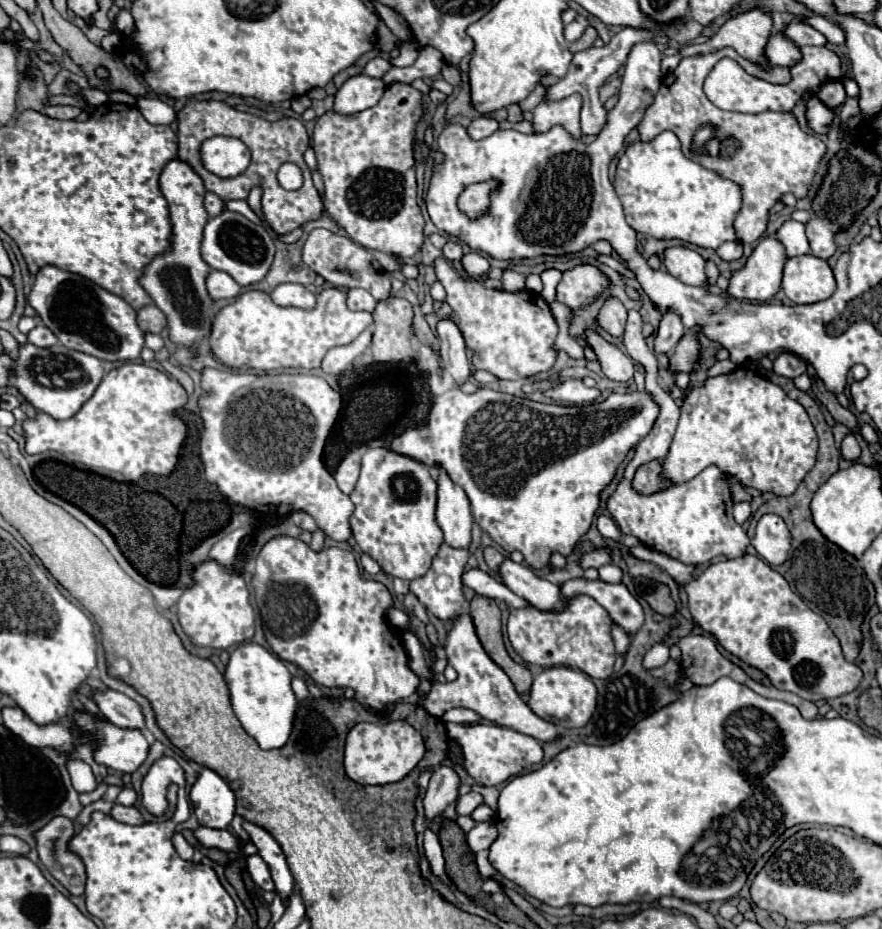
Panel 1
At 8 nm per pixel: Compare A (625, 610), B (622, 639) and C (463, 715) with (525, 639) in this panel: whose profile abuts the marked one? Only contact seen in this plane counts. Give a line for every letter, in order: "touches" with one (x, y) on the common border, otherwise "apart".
A: touches (596, 602)
B: touches (612, 638)
C: apart

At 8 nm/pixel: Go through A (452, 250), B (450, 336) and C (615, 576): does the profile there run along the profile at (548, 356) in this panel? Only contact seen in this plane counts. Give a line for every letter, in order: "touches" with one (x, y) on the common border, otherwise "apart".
A: touches (446, 259)
B: touches (460, 332)
C: apart

